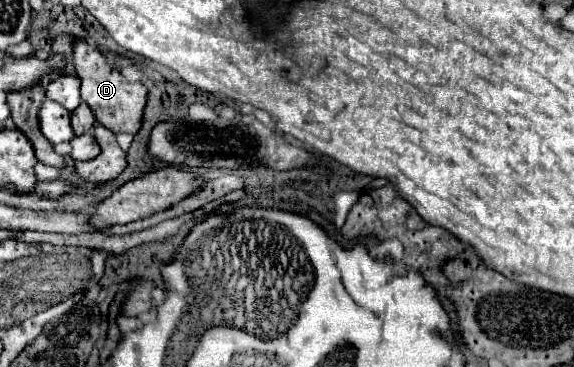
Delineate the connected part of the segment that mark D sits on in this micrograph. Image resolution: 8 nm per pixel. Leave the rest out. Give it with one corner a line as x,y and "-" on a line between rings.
81,39
73,43
73,63
75,63
75,73
81,79
81,99
93,109
97,123
101,123
105,129
113,133
135,135
141,127
141,117
147,101
145,85
127,81
117,69
113,69
107,63
100,51
90,48
89,43
83,43

